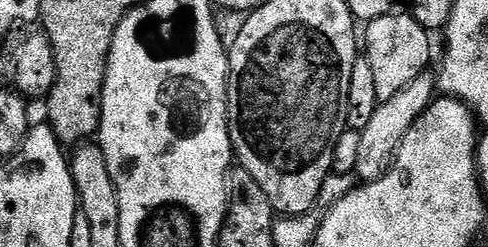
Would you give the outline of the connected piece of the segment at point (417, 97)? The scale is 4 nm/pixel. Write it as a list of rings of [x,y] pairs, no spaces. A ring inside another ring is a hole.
[[[428,72],[420,74],[414,80],[410,80],[410,84],[402,88],[402,92],[390,96],[390,100],[381,102],[374,116],[370,116],[370,124],[366,124],[366,128],[360,131],[358,164],[354,173],[361,183],[377,182],[395,166],[402,140],[406,140],[406,132],[410,132],[410,128],[437,97],[438,82],[430,75]]]

